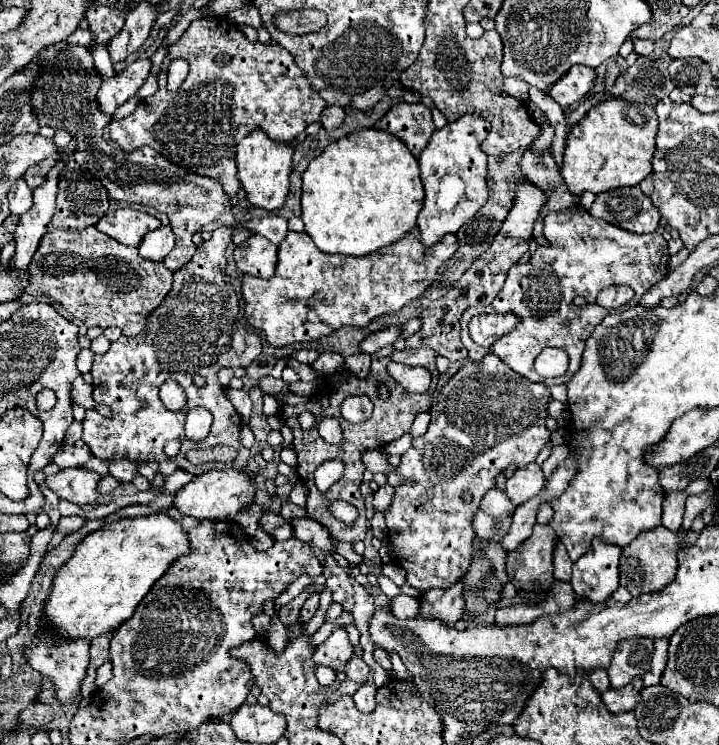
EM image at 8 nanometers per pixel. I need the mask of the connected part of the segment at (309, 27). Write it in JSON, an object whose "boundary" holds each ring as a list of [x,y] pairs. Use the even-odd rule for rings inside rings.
{"boundary":[[[313,9],[279,13],[279,15],[275,17],[275,25],[277,25],[281,31],[293,33],[293,35],[305,35],[305,33],[319,31],[325,23],[327,23],[325,15],[323,15],[321,11],[313,11]]]}

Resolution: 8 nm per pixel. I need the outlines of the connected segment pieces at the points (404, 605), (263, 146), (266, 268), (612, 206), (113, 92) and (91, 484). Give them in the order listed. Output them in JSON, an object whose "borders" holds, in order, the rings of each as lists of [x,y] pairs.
{"borders":[[[[401,593],[391,601],[391,611],[397,613],[399,619],[415,619],[419,613],[419,599]]],[[[253,129],[253,133],[249,133],[239,145],[237,145],[237,177],[243,185],[243,189],[247,191],[247,199],[251,205],[267,209],[267,211],[275,211],[283,205],[287,193],[289,193],[289,175],[291,175],[291,167],[293,167],[293,153],[295,149],[306,139],[307,133],[301,132],[293,141],[289,143],[277,143],[273,141],[263,129]]],[[[251,235],[245,243],[235,247],[237,267],[255,277],[271,277],[277,265],[277,247],[261,235]]],[[[621,187],[599,193],[589,213],[633,233],[653,233],[661,219],[657,207],[649,201],[649,195],[639,187]]],[[[139,59],[131,63],[125,71],[105,81],[97,93],[97,103],[101,113],[113,115],[117,107],[121,107],[127,99],[131,99],[149,77],[149,69],[151,69],[149,59]]],[[[85,467],[61,469],[59,473],[45,477],[45,485],[53,493],[57,493],[65,501],[77,503],[79,507],[87,507],[95,503],[95,499],[99,497],[97,493],[99,481],[101,481],[101,475]]]]}

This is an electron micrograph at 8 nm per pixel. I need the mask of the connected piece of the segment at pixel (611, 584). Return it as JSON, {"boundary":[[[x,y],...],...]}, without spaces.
{"boundary":[[[595,539],[591,551],[573,563],[571,585],[577,597],[587,597],[593,603],[607,601],[619,587],[619,557],[621,547]]]}

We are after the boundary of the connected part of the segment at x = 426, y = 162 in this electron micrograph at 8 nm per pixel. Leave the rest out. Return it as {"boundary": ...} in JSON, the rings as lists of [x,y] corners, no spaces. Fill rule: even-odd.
{"boundary":[[[463,115],[443,129],[437,129],[429,145],[419,155],[421,179],[425,187],[423,209],[417,219],[421,231],[421,243],[433,247],[447,233],[457,233],[487,201],[487,155],[479,149],[481,141],[487,137],[491,125],[479,115]]]}

